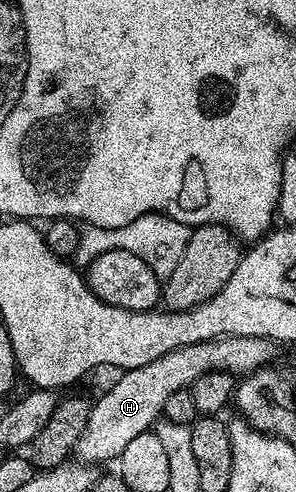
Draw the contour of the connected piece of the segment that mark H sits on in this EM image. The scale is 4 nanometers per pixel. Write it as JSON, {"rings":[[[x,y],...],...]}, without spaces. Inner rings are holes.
{"rings":[[[212,338],[209,342],[180,346],[177,350],[151,360],[151,364],[143,364],[122,373],[122,378],[90,409],[87,428],[75,451],[76,457],[85,464],[116,459],[123,448],[135,440],[135,436],[146,433],[162,417],[167,398],[177,390],[192,387],[199,376],[212,370],[225,370],[234,376],[251,374],[272,363],[276,350],[279,350],[279,346],[272,338]]]}

